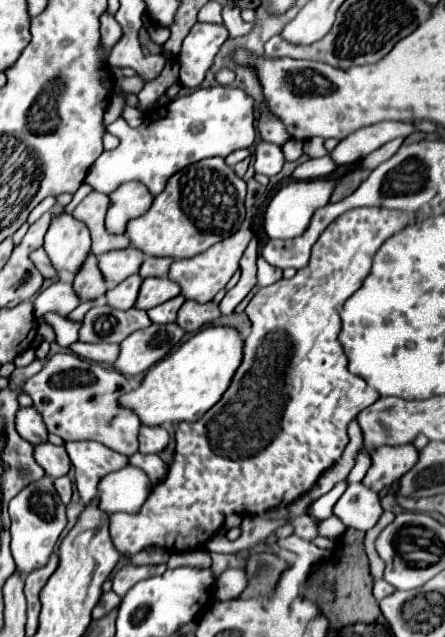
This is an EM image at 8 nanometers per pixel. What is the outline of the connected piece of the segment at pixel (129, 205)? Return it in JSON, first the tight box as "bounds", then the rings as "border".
{"bounds":[105,181,153,235],"border":[[[129,181],[119,185],[113,193],[109,193],[109,209],[105,215],[105,227],[111,235],[125,233],[127,221],[141,217],[153,205],[153,195],[139,181]]]}

